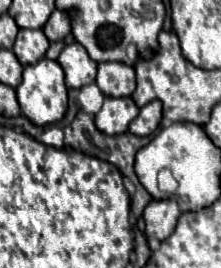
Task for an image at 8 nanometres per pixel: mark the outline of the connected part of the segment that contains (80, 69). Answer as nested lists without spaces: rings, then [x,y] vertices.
[[[78,42],[64,46],[64,50],[58,56],[58,64],[64,68],[68,88],[82,88],[96,80],[98,64],[88,56],[86,48]]]

